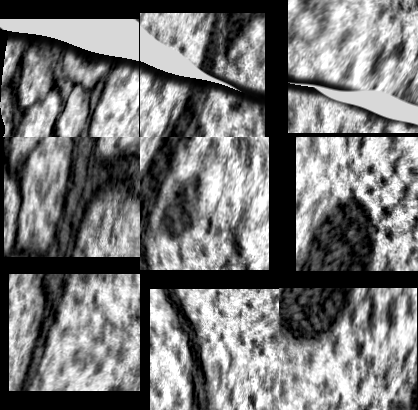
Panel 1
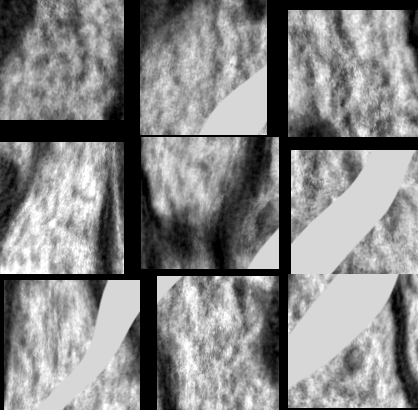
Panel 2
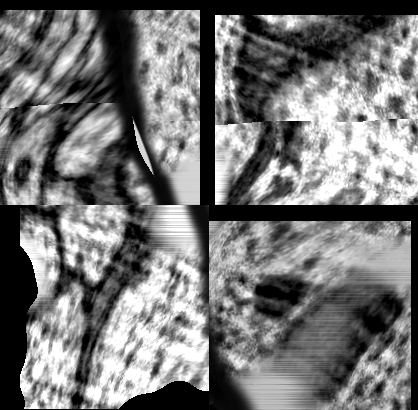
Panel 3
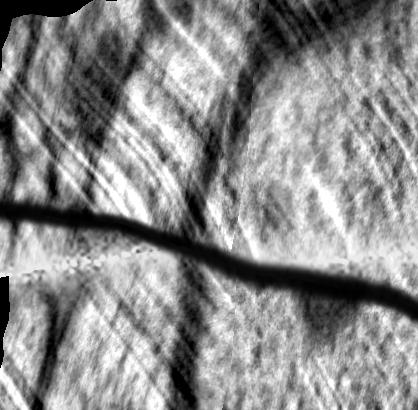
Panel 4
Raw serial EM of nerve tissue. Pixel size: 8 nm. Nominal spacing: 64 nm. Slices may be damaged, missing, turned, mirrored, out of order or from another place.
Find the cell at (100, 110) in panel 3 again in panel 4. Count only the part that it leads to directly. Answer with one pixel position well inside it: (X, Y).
(72, 171)

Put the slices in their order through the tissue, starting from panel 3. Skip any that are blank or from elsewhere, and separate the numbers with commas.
3, 4, 2, 1

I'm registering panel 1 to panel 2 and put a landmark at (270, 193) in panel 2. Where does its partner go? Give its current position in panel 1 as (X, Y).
(203, 161)

